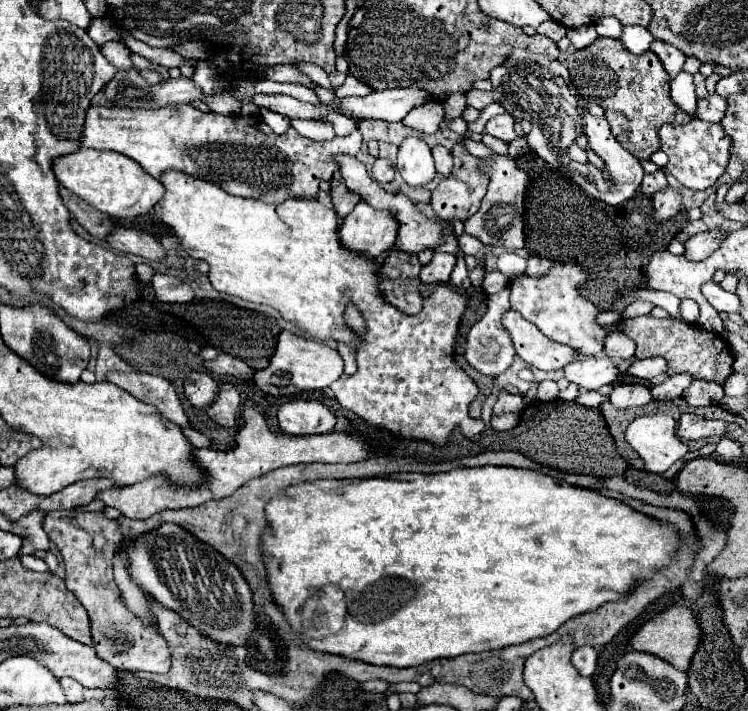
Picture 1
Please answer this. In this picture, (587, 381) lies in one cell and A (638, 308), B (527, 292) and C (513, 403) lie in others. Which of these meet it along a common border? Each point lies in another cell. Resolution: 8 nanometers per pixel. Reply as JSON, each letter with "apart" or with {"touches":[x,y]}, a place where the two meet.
{"A":"apart","B":{"touches":[593,355]},"C":"apart"}

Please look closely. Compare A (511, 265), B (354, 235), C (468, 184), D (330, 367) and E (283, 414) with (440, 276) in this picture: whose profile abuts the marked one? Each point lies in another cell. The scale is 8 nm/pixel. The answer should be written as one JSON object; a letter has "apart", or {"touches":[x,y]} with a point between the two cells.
{"A":"apart","B":"apart","C":"apart","D":"apart","E":"apart"}

